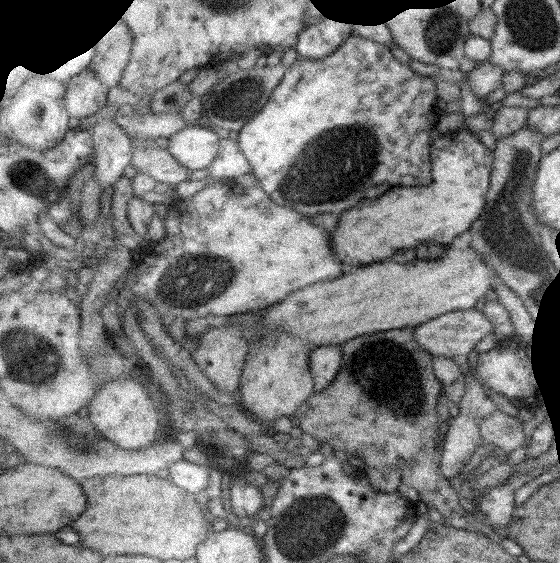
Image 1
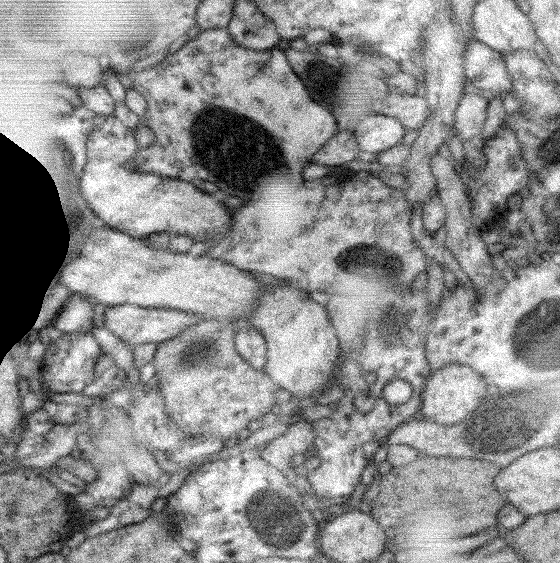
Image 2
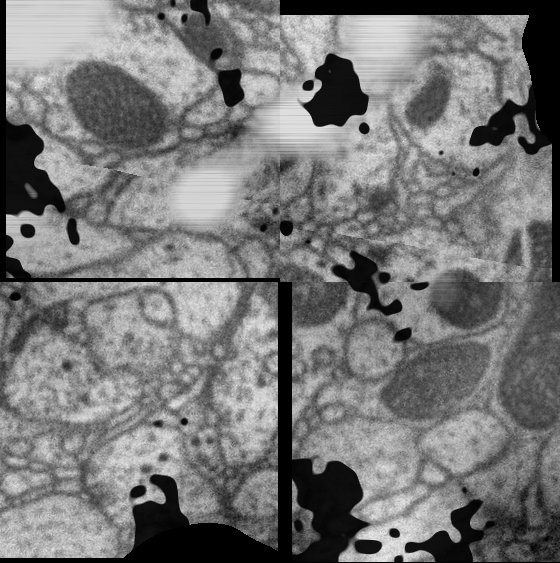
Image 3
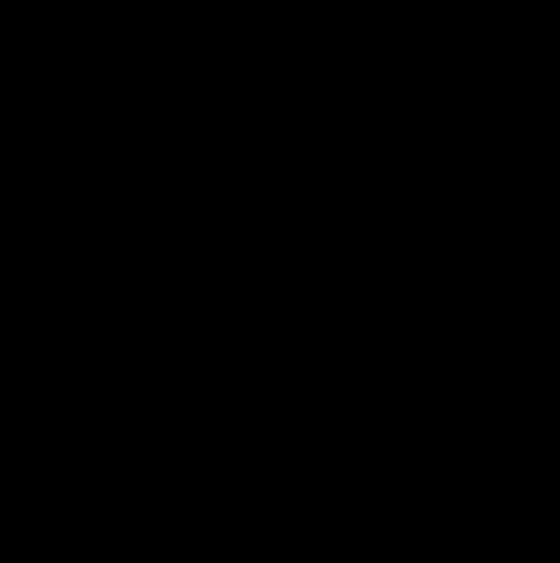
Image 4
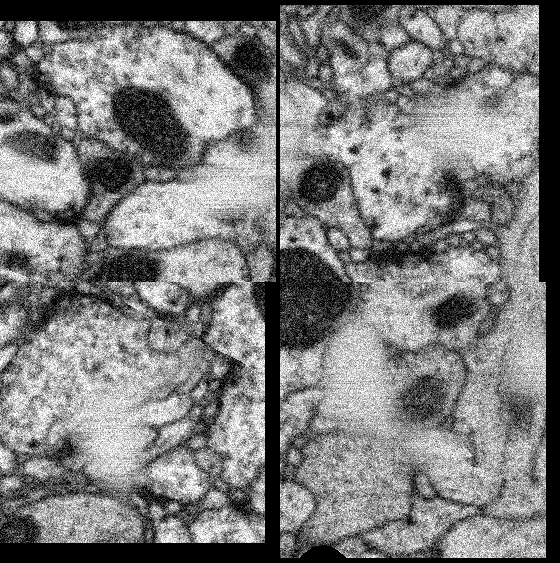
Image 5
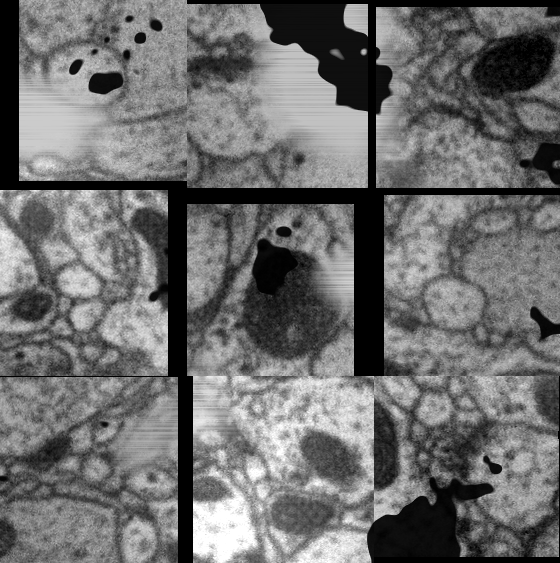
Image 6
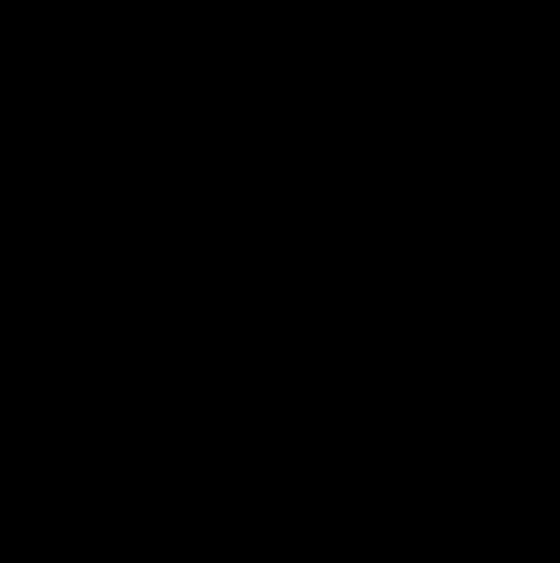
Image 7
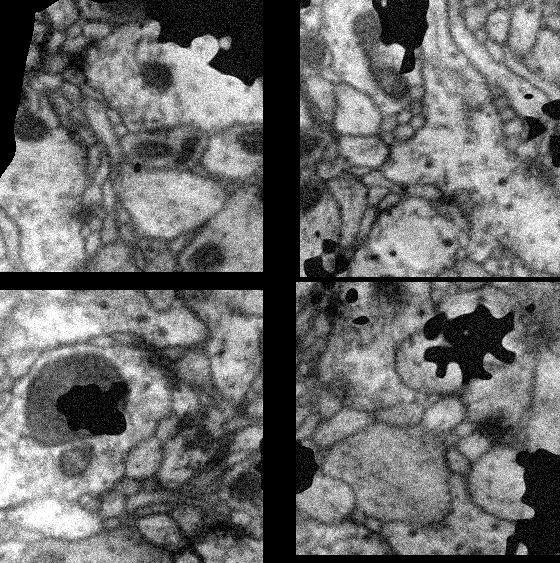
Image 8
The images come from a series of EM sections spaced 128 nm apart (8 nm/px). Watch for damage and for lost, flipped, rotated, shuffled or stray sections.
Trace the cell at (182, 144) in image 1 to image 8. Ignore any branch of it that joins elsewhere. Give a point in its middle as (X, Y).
(356, 114)

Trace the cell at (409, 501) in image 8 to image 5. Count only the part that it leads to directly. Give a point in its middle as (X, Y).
(361, 481)

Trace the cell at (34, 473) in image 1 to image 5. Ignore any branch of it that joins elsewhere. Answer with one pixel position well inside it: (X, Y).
(469, 474)

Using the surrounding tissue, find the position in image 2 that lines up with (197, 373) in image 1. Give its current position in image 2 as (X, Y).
(386, 358)

